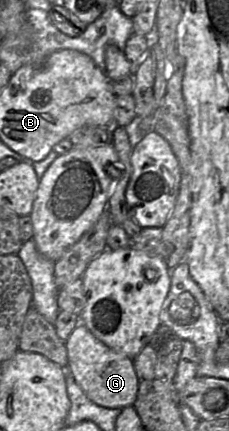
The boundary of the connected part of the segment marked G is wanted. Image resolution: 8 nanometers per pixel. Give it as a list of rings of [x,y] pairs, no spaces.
[[[83,323],[77,325],[65,342],[69,370],[92,402],[106,408],[133,406],[138,396],[138,378],[133,359],[109,348]]]

